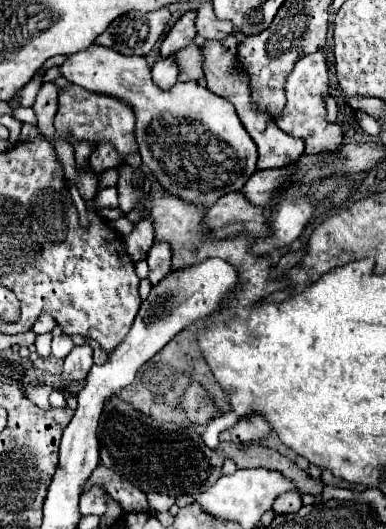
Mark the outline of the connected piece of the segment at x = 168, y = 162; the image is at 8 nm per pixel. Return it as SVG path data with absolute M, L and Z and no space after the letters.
M92 43L88 49L68 55L66 61L58 67L60 73L70 81L94 93L114 95L128 105L132 105L136 113L136 139L140 145L142 163L152 171L158 183L164 187L168 195L180 197L198 207L210 207L218 201L220 195L240 191L242 183L256 171L256 143L250 139L248 131L242 127L234 105L216 93L200 87L196 81L176 83L172 89L162 91L152 83L150 67L144 57L138 55L120 55L112 49Z

